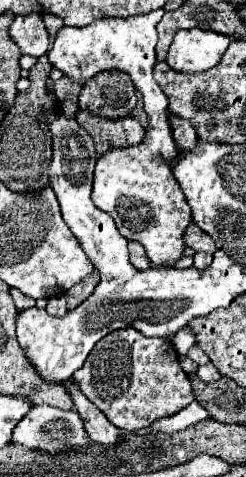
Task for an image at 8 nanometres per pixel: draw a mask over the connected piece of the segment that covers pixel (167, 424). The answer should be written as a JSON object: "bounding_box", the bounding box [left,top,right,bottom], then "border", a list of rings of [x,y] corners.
{"bounding_box":[152,401,208,433],"border":[[[194,401],[188,407],[184,407],[180,413],[156,421],[152,425],[152,431],[154,433],[158,433],[158,431],[162,431],[162,433],[176,433],[176,431],[182,431],[182,429],[186,429],[190,425],[196,425],[198,421],[204,421],[204,419],[208,419],[208,411],[198,401]]]}

